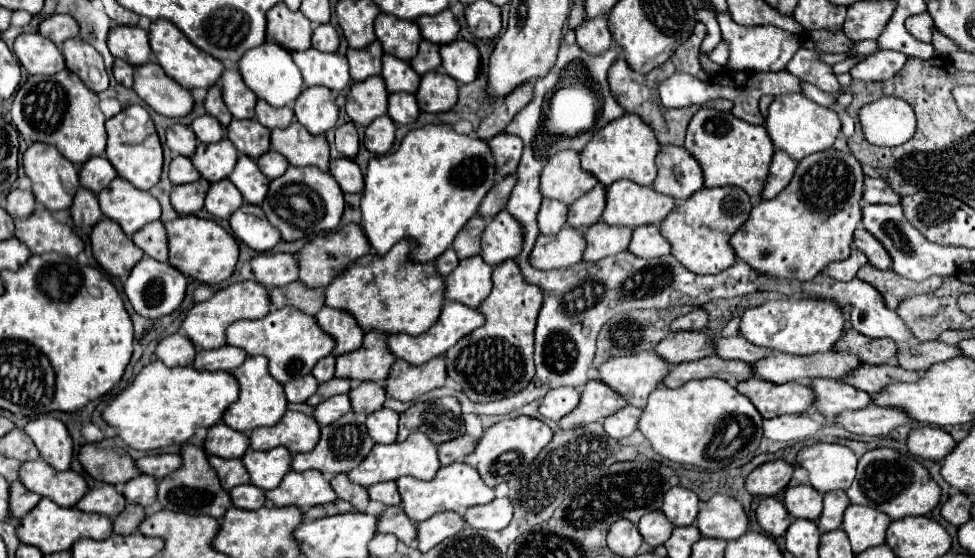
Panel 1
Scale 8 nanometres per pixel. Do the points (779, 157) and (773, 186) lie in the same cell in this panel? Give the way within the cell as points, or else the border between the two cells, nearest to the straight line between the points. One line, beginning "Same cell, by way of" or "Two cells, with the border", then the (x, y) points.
Same cell, by way of (787, 177)

